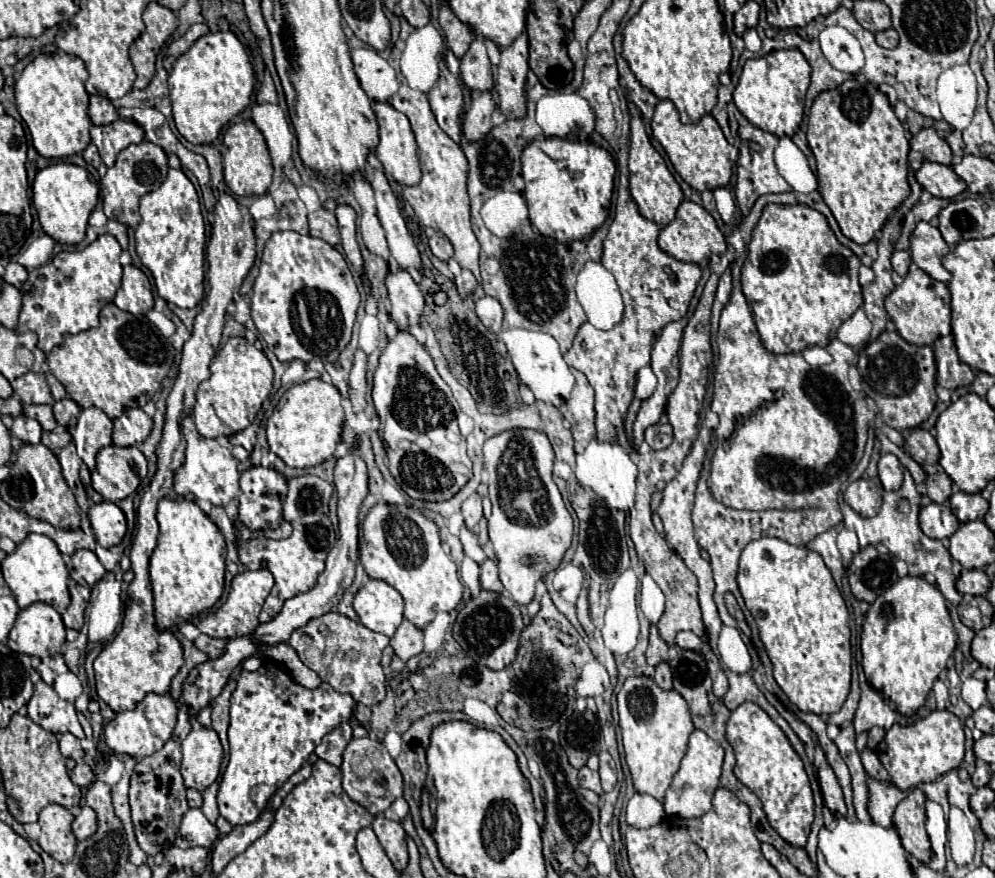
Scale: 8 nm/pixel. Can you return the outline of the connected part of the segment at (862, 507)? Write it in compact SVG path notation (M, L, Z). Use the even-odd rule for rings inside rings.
M858 479L844 491L844 501L862 517L874 517L882 503L878 489L868 479Z

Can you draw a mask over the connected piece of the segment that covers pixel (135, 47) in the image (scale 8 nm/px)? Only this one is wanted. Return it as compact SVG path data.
M150 3L144 9L142 19L146 23L146 31L130 45L130 59L138 75L134 89L148 87L150 79L154 77L156 55L178 27L176 15L158 3Z

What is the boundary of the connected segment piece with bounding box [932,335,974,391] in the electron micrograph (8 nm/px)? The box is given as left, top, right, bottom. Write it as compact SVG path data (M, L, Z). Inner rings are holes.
M952 335L940 337L932 347L936 357L936 367L938 367L936 383L940 387L946 387L948 391L956 391L958 387L970 385L974 381L974 371L958 359Z

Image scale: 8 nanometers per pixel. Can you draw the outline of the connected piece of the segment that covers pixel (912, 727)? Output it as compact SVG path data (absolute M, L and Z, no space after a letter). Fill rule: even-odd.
M934 709L924 719L910 723L910 725L898 725L894 723L886 737L878 743L876 753L884 765L884 769L890 773L892 783L906 791L910 787L916 787L918 783L930 783L938 775L944 775L950 769L958 769L964 759L964 729L960 719L950 711Z

